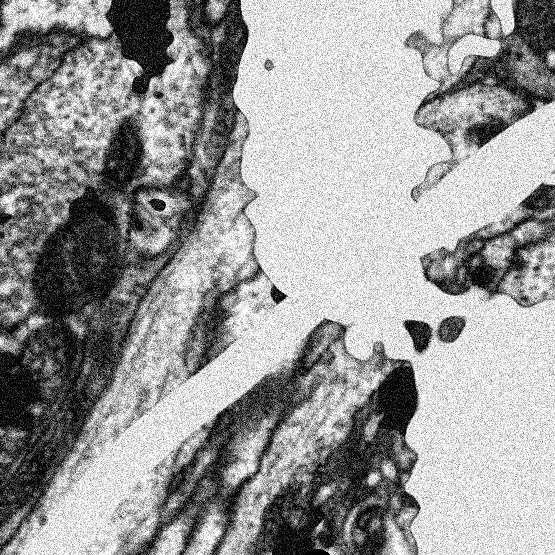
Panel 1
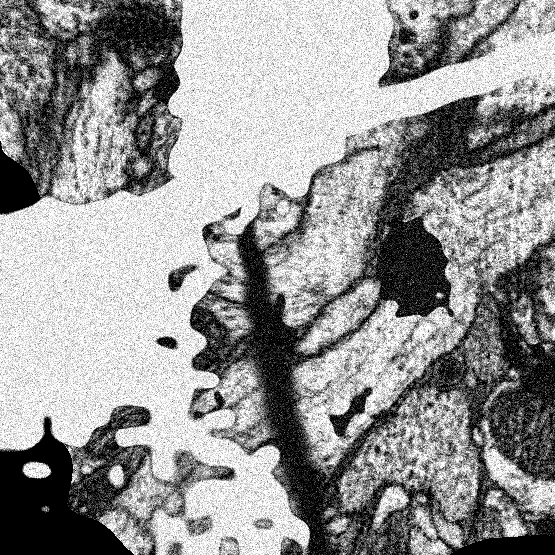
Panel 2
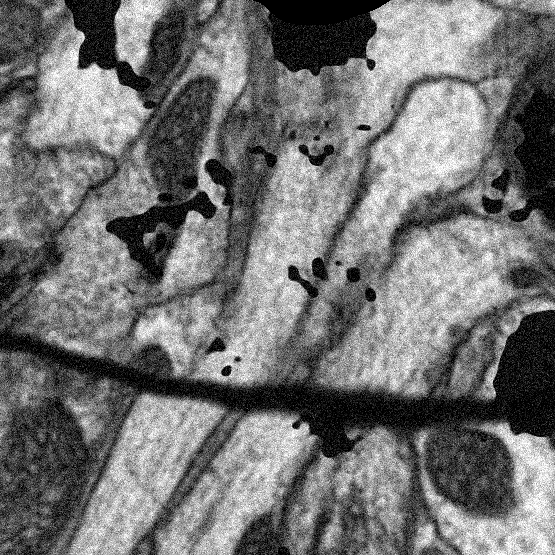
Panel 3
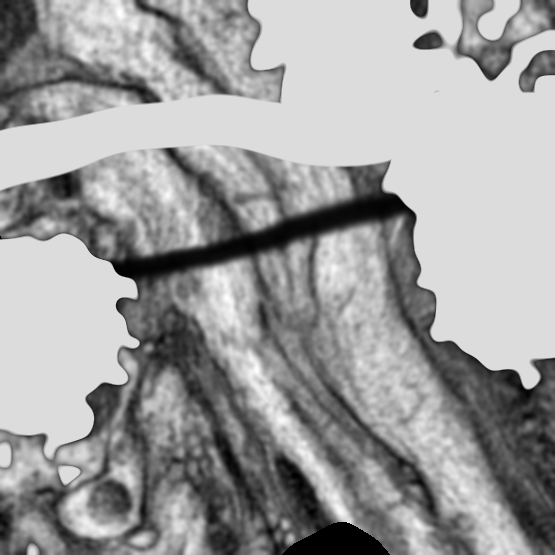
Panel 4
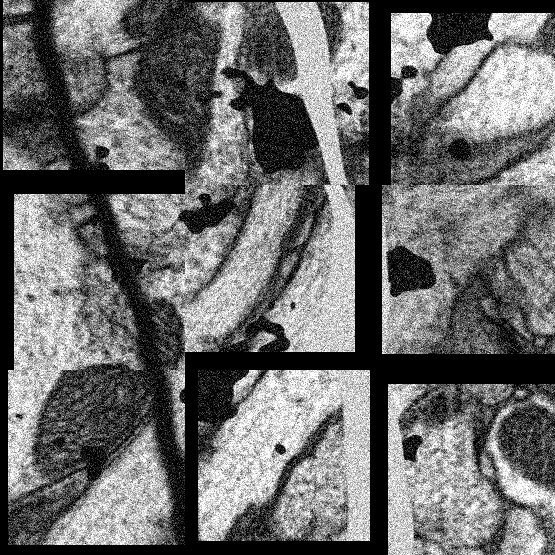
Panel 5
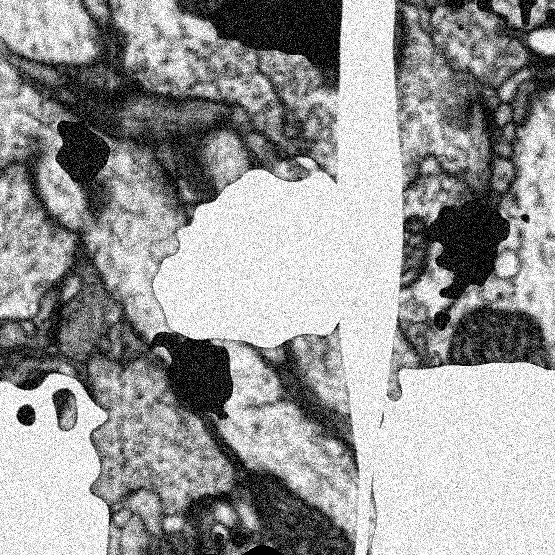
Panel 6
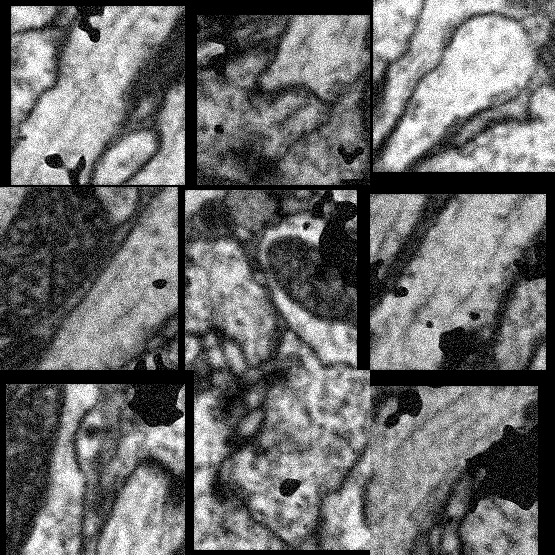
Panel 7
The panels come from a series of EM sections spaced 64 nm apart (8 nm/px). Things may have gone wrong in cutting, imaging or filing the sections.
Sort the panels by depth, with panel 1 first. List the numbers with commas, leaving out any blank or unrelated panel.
1, 4, 3, 7, 2, 5, 6

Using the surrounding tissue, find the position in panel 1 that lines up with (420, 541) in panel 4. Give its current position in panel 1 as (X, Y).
(168, 548)

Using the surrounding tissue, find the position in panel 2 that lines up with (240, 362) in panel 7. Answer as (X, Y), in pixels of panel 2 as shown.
(443, 509)

